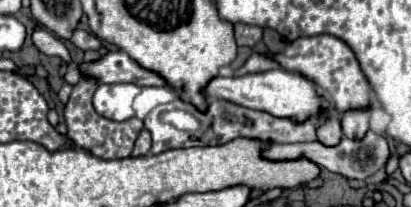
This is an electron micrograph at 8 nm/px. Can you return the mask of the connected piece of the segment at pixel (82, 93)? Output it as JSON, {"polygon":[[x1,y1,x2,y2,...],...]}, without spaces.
{"polygon":[[91,78,91,80,79,80,75,86,73,86,73,92,69,96,69,102,65,104,65,122,67,122,67,136,83,150,91,152,93,156,97,158,103,158,103,160,113,160,113,158,127,158,131,156,131,150,133,150,133,144,139,136,139,132,143,130,143,120,139,118,129,118,125,122,113,122,109,118,103,118,95,112,93,104,91,104,91,98,93,98,93,92,95,88,99,86,99,80]]}

